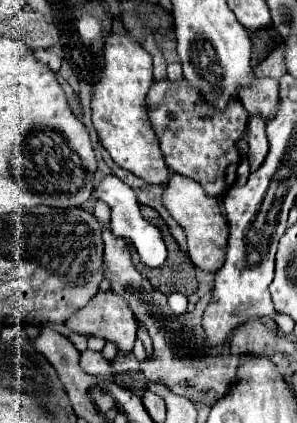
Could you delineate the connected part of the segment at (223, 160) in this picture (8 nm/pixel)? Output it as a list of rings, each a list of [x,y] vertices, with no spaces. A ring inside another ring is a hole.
[[[166,79],[150,87],[146,95],[146,111],[160,141],[160,151],[166,159],[166,165],[174,173],[198,181],[206,195],[222,197],[226,187],[234,183],[236,167],[240,163],[238,139],[248,123],[248,115],[242,103],[230,103],[226,113],[216,113],[186,81],[174,85]]]

